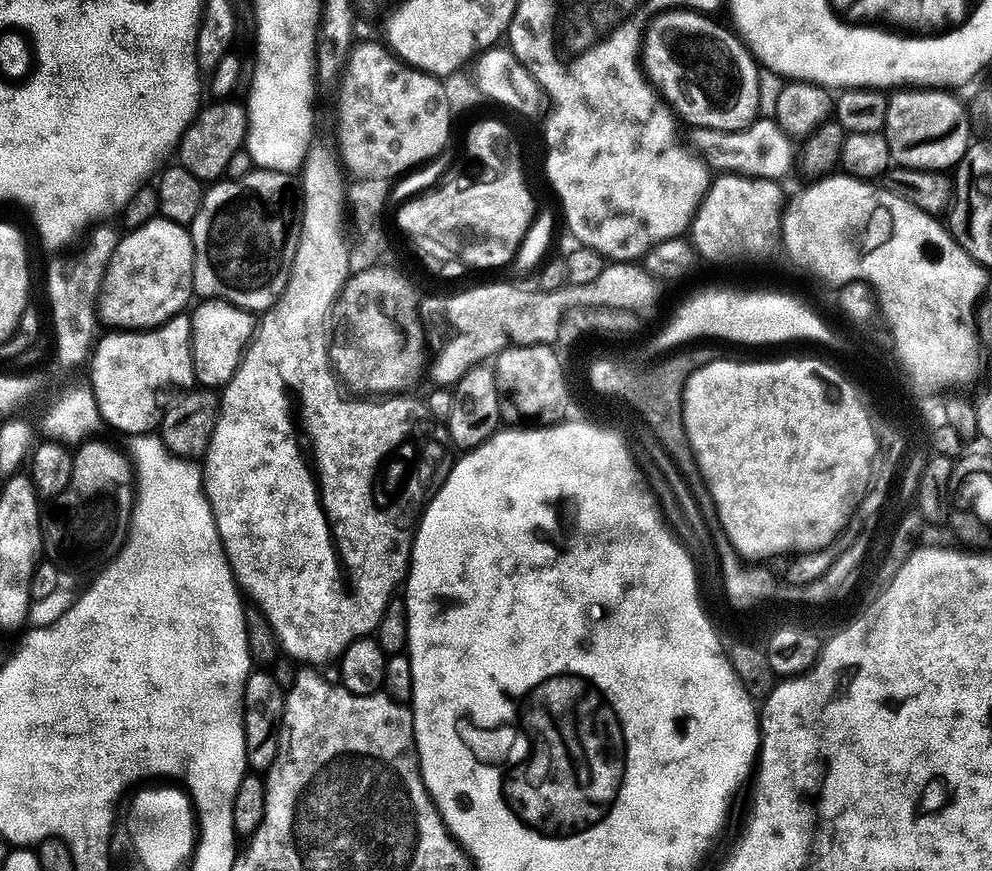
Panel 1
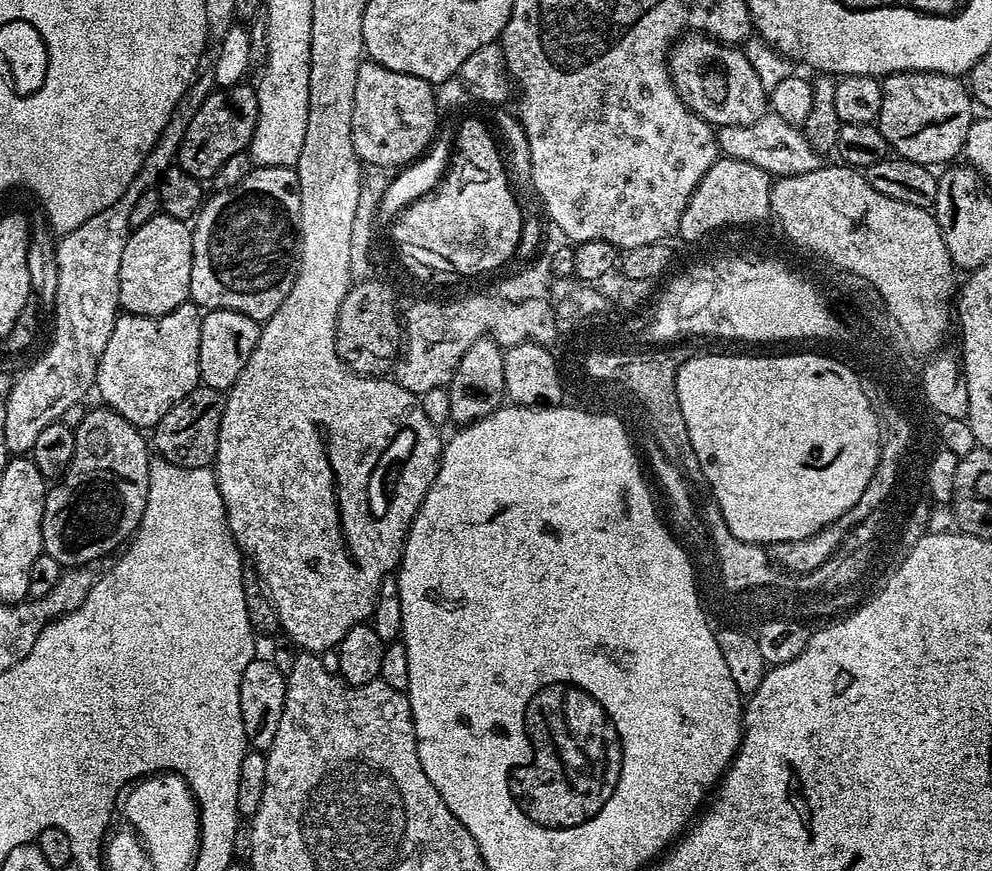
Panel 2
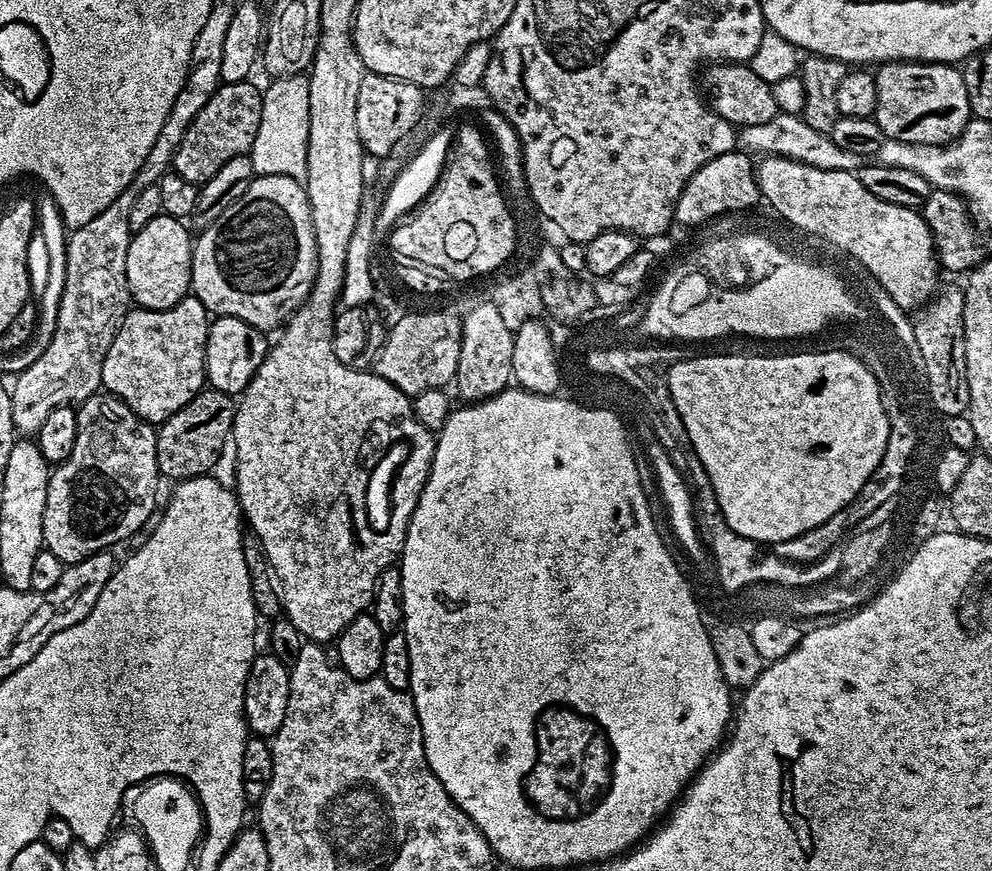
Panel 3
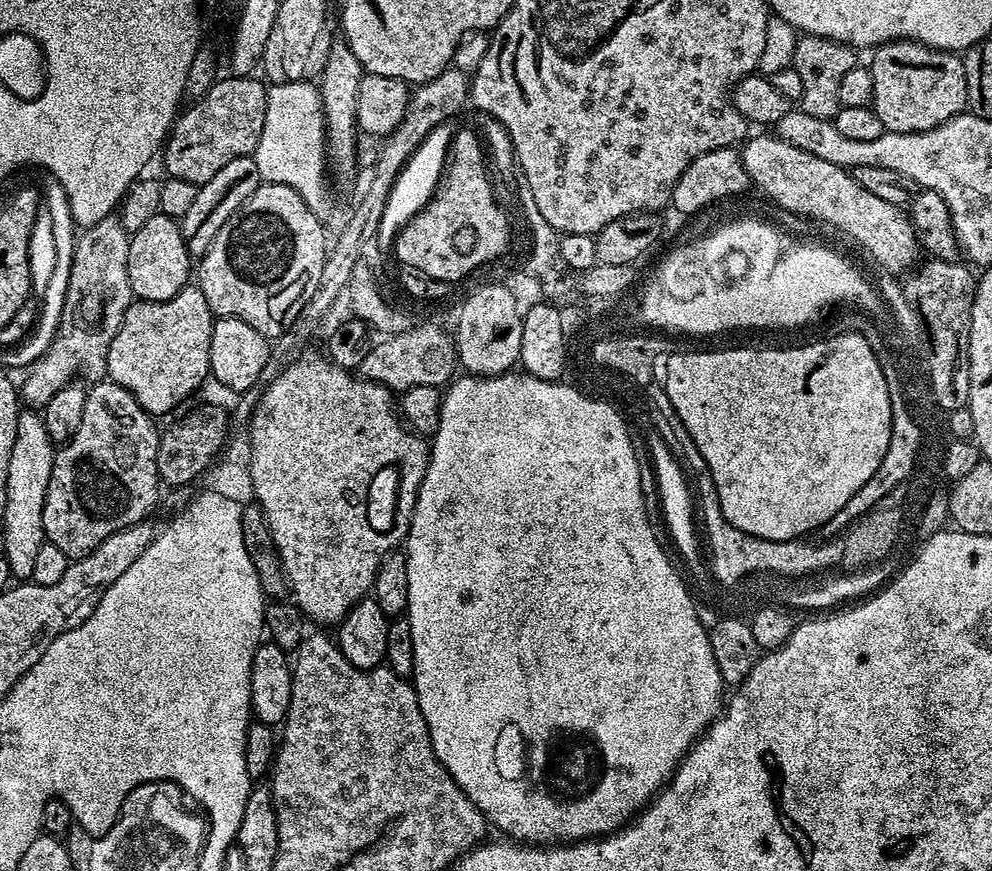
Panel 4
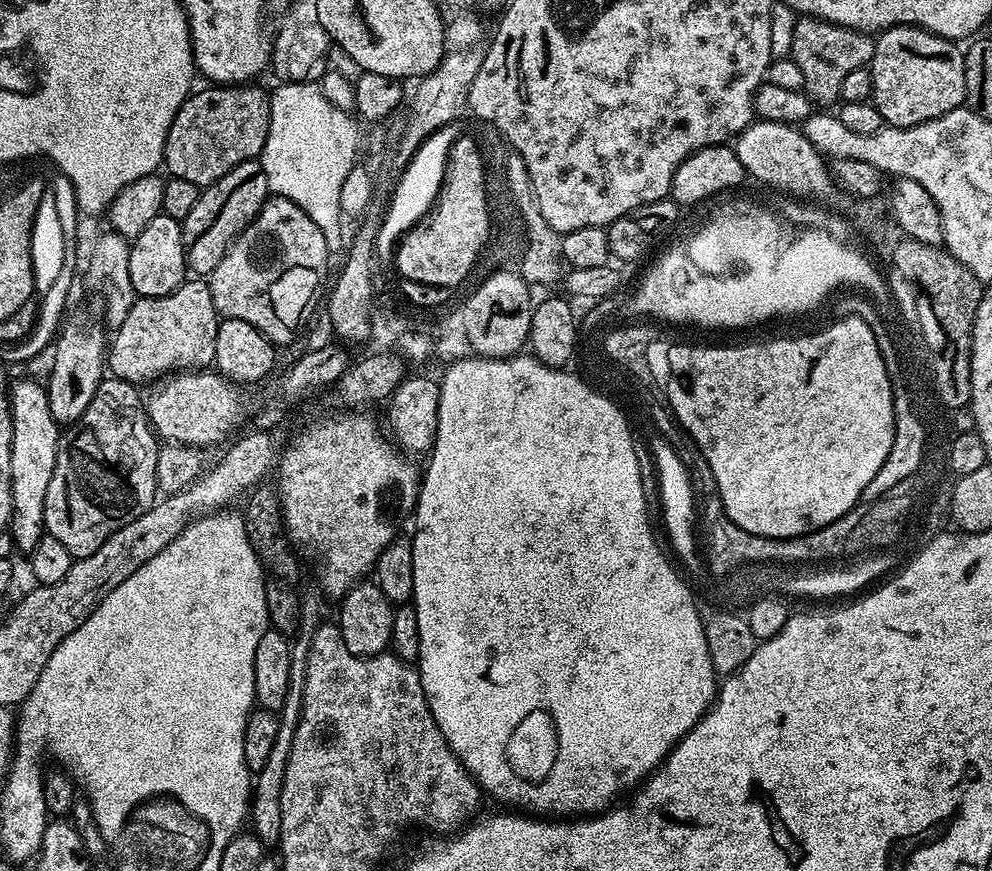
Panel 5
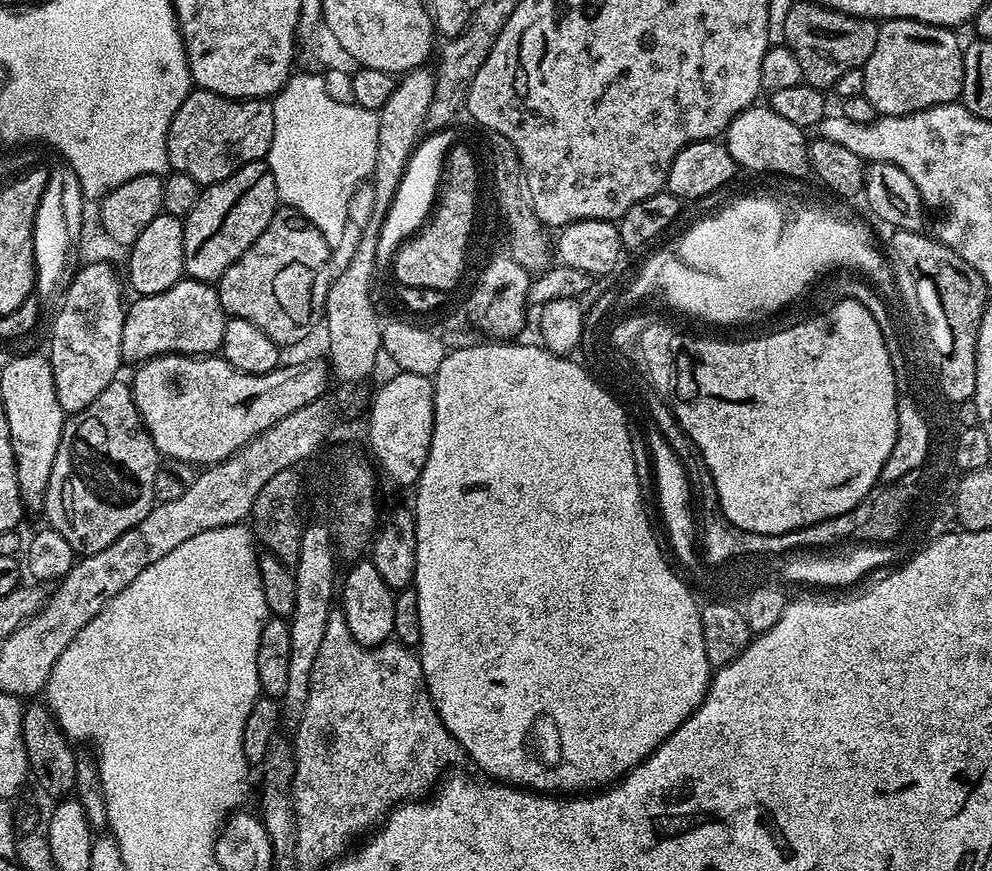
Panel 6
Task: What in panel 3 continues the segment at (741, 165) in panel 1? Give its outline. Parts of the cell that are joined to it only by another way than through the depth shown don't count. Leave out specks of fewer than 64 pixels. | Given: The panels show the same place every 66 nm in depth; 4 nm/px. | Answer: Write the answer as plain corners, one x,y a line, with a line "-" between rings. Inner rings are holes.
777,112
774,118
770,118
770,122
758,122
758,126
739,129
738,144
743,151
756,158
781,156
794,162
802,162
806,166
818,166
818,170
856,172
862,164
862,158
858,154
842,150
842,146
832,141
829,133
814,130
814,126
806,126
803,115
795,116
785,112

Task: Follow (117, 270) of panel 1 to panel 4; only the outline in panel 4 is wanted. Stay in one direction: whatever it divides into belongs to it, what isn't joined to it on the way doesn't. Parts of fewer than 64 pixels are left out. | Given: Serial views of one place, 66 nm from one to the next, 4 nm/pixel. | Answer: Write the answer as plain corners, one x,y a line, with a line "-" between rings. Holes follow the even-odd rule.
155,216
142,226
142,230
131,233
129,242
129,282
132,287
132,294
136,300
169,300
174,298
189,283
188,263
190,257
188,247
184,241
184,235
180,232
180,225
169,216

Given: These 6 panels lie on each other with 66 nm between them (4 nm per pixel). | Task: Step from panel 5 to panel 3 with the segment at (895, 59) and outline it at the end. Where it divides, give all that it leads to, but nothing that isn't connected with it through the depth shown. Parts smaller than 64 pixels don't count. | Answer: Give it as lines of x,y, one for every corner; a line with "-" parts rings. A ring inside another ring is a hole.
892,60
875,69
878,106
874,117
885,137
907,144
934,146
959,138
972,116
963,71
950,64

